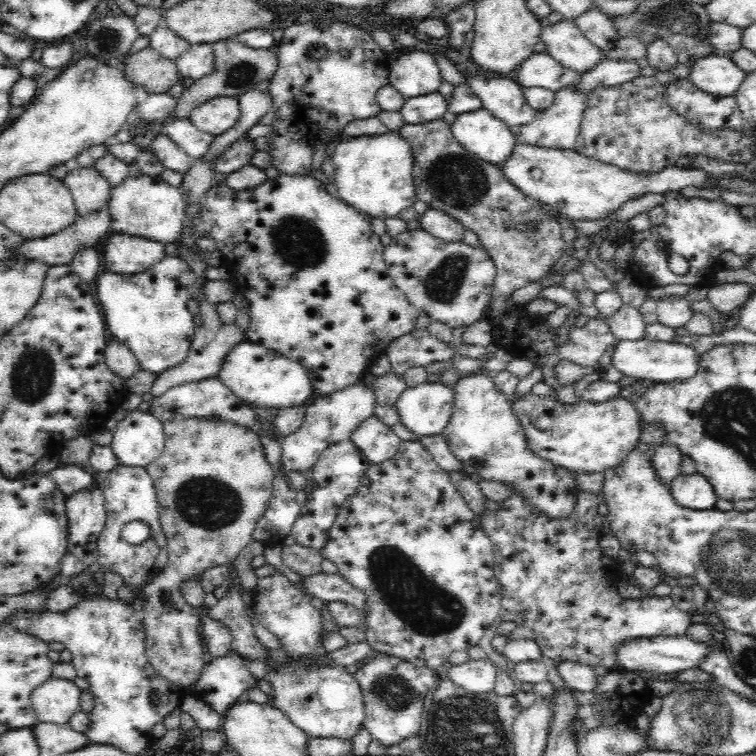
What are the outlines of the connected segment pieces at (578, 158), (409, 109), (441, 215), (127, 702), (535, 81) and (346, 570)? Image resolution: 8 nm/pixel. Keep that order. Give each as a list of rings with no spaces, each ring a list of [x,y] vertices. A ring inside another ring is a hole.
[[[516,143],[511,154],[498,164],[504,177],[516,189],[533,199],[543,202],[557,215],[572,220],[600,220],[613,214],[626,200],[654,192],[664,194],[668,190],[679,190],[682,186],[700,188],[706,184],[706,173],[690,169],[666,167],[657,173],[638,174],[620,169],[610,163],[581,155],[570,150],[547,149],[546,147]]]
[[[438,92],[407,98],[399,114],[406,124],[420,124],[443,119],[447,100]]]
[[[428,207],[421,214],[419,223],[422,230],[439,240],[446,242],[463,240],[464,228],[461,222],[441,210]]]
[[[95,599],[94,601],[85,601],[84,603],[74,604],[72,608],[68,608],[65,612],[35,612],[35,610],[26,610],[18,612],[17,614],[10,614],[10,617],[5,621],[10,626],[14,627],[17,631],[20,632],[27,632],[32,636],[38,637],[40,640],[44,642],[60,642],[62,643],[65,648],[67,648],[72,655],[71,663],[74,665],[76,676],[80,678],[84,678],[88,683],[88,691],[93,694],[94,699],[94,707],[90,712],[87,713],[88,715],[88,726],[86,726],[86,730],[84,730],[84,735],[88,738],[88,742],[92,744],[103,744],[103,745],[110,745],[114,747],[118,747],[118,749],[124,751],[126,754],[133,755],[142,753],[142,750],[146,748],[150,741],[154,741],[156,738],[152,736],[152,730],[154,725],[158,723],[162,723],[164,718],[168,716],[168,714],[172,712],[176,712],[176,709],[179,708],[180,703],[178,700],[180,699],[180,694],[178,692],[172,692],[172,694],[168,694],[168,690],[170,690],[170,682],[166,679],[162,678],[154,667],[150,664],[150,661],[147,659],[146,654],[146,647],[145,647],[145,640],[146,640],[146,631],[145,631],[145,622],[142,619],[141,609],[139,608],[138,604],[128,603],[122,599],[115,599],[110,600],[108,599]],[[150,692],[156,692],[159,694],[160,703],[158,707],[154,707],[152,703],[150,703]]]
[[[532,53],[518,67],[516,81],[523,88],[540,87],[557,93],[566,86],[574,85],[581,74],[562,66],[548,53]]]
[[[401,441],[398,453],[394,458],[382,462],[382,464],[371,465],[366,468],[362,481],[354,494],[342,502],[342,507],[334,518],[334,523],[329,529],[329,542],[322,548],[321,555],[330,560],[337,567],[337,573],[344,577],[356,588],[366,600],[366,608],[361,619],[366,624],[364,631],[365,641],[377,653],[397,656],[402,660],[411,662],[416,666],[432,669],[440,668],[448,661],[448,656],[454,650],[468,650],[476,646],[488,627],[499,616],[501,609],[501,598],[499,596],[498,579],[495,577],[494,547],[490,537],[482,528],[481,516],[470,510],[463,496],[452,484],[448,473],[432,459],[429,452],[416,441]]]

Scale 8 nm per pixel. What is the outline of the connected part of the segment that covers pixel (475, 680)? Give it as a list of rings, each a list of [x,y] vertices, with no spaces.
[[[488,657],[479,660],[469,659],[461,664],[452,664],[447,675],[456,686],[474,694],[482,694],[494,688],[496,666]]]

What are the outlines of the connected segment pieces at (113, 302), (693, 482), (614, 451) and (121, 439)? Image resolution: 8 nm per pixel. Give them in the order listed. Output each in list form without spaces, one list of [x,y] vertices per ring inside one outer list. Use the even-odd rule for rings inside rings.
[[[168,254],[136,274],[110,274],[102,270],[95,280],[96,298],[102,304],[107,332],[129,348],[145,372],[158,375],[170,366],[180,365],[186,359],[197,329],[193,314],[187,308],[188,302],[207,301],[203,291],[206,280],[196,275],[180,256]]]
[[[700,473],[678,475],[670,484],[674,500],[683,507],[692,510],[716,508],[714,487]]]
[[[529,393],[522,398],[514,394],[510,397],[509,403],[514,417],[517,418],[522,431],[524,431],[526,443],[531,452],[538,458],[550,462],[553,466],[562,467],[574,472],[574,474],[580,472],[586,474],[603,473],[606,469],[619,466],[640,441],[638,412],[634,409],[633,402],[628,401],[628,398],[617,398],[600,402],[600,404],[592,404],[592,402],[586,402],[583,399],[575,403],[563,403]]]
[[[131,411],[112,430],[111,450],[120,466],[148,467],[165,448],[163,422],[146,411]]]

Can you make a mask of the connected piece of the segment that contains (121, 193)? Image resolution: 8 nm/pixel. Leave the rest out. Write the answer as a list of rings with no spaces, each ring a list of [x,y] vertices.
[[[146,175],[128,177],[122,184],[111,187],[107,200],[111,233],[127,234],[161,242],[175,243],[183,229],[183,190],[174,188],[161,178]]]

